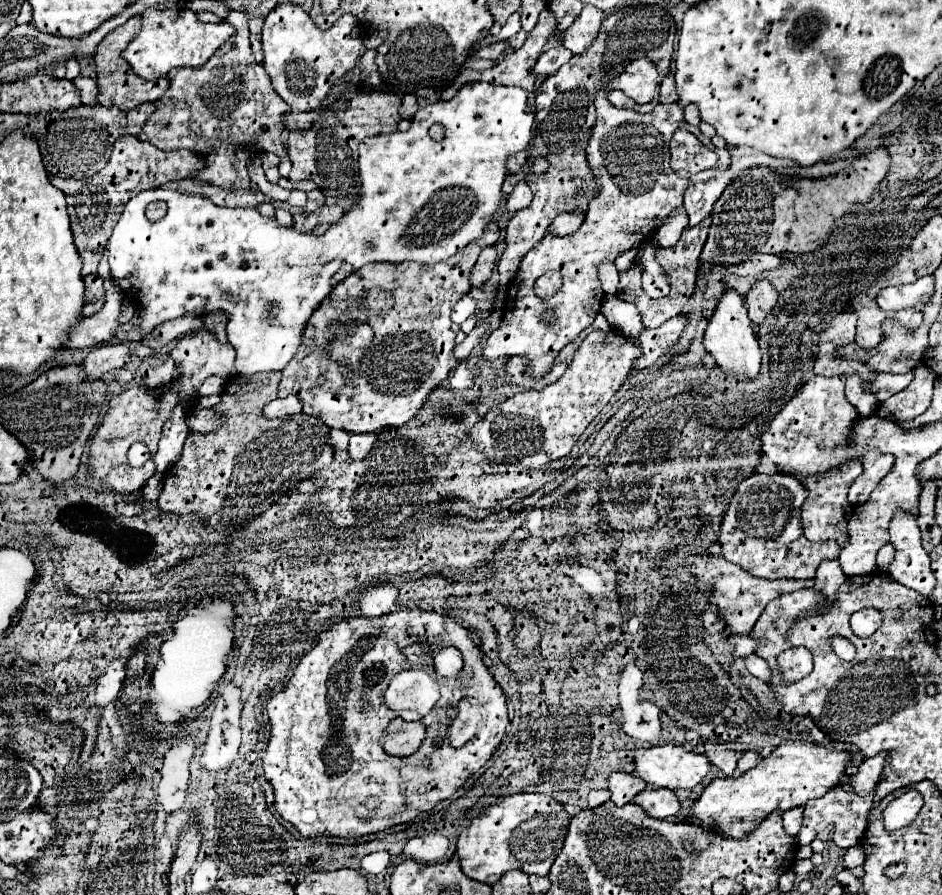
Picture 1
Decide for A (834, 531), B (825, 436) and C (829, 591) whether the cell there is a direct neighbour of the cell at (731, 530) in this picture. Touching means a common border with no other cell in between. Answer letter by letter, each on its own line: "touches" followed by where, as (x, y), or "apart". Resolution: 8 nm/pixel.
A: touches (801, 524)
B: touches (789, 474)
C: touches (821, 562)

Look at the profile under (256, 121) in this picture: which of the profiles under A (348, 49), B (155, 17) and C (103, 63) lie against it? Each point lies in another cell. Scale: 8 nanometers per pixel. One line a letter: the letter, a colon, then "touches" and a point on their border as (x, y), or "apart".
A: touches (274, 89)
B: touches (211, 56)
C: touches (163, 94)

